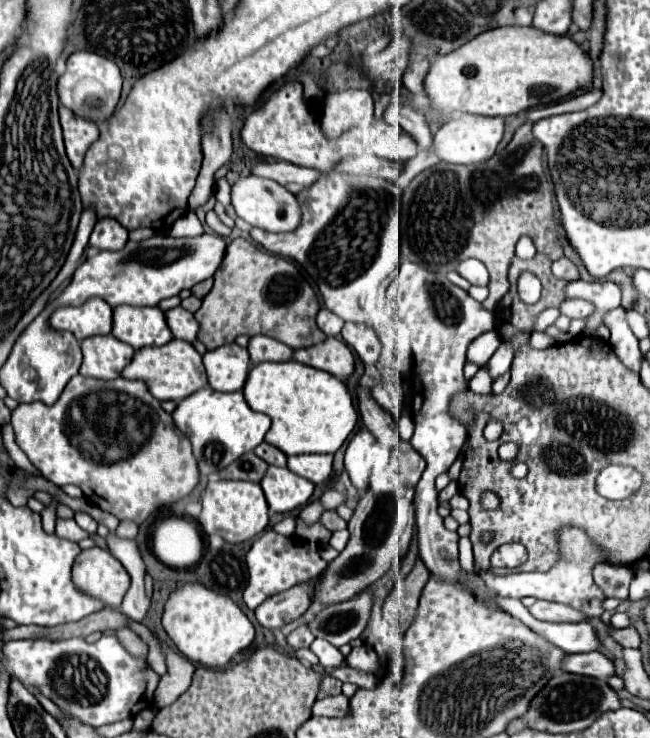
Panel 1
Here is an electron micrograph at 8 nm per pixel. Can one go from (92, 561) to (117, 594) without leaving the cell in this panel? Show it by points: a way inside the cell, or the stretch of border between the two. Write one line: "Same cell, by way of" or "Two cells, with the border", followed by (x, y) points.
Same cell, by way of (100, 563)

